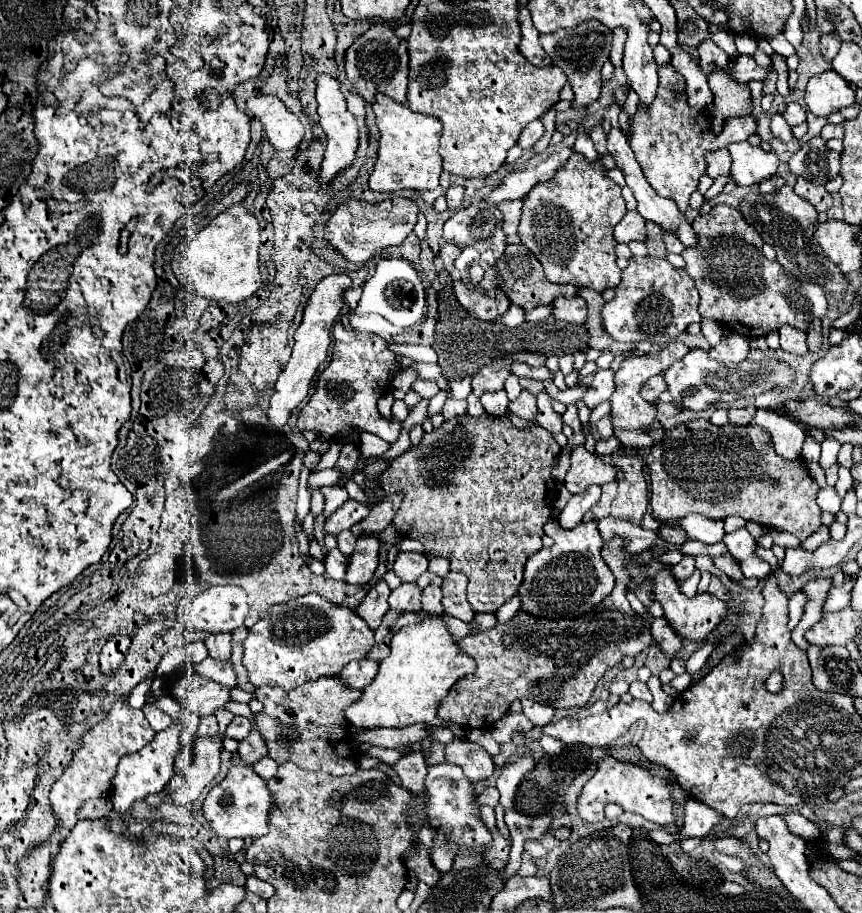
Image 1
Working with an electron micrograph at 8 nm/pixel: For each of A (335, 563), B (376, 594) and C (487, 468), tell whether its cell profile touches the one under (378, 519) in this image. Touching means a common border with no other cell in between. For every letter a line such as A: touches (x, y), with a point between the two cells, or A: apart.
A: apart
B: apart
C: touches (398, 507)

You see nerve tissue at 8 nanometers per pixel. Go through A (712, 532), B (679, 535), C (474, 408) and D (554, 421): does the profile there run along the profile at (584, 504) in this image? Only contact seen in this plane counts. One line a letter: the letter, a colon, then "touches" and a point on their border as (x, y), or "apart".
A: apart
B: apart
C: apart
D: apart

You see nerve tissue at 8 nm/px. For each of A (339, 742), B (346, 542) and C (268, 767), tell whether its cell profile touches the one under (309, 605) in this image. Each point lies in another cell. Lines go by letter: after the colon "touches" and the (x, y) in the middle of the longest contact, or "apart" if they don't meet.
A: touches (298, 685)
B: apart
C: apart

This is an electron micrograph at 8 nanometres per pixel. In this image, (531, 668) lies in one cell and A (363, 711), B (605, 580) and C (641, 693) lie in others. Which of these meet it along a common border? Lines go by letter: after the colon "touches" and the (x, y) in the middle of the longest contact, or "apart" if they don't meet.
A: touches (453, 686)
B: touches (566, 616)
C: apart

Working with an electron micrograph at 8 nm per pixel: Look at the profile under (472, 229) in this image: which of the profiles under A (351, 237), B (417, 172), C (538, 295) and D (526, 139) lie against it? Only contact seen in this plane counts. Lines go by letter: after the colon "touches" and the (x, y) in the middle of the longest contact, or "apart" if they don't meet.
A: apart
B: apart
C: touches (504, 253)
D: apart

